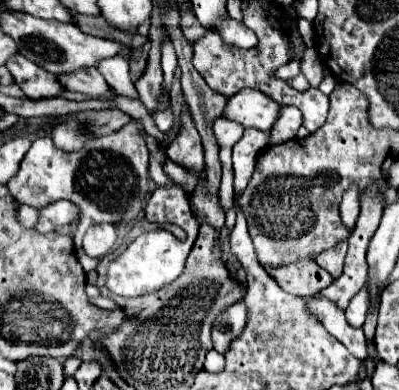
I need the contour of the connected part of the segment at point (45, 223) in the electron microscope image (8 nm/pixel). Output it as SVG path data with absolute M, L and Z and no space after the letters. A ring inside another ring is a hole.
M59 200L39 212L39 222L37 222L35 230L43 232L43 234L51 232L51 230L59 230L59 228L69 226L73 220L77 220L77 216L79 216L79 210L75 204L71 204L67 200Z

